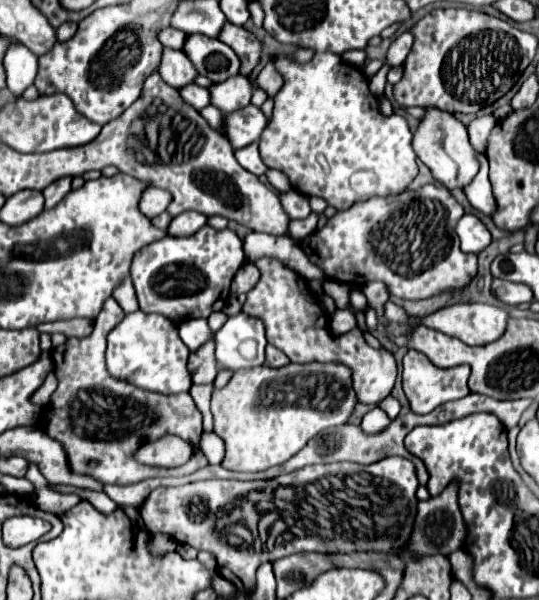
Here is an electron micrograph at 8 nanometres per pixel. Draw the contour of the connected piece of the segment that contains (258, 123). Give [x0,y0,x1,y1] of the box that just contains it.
[222,106,266,148]

